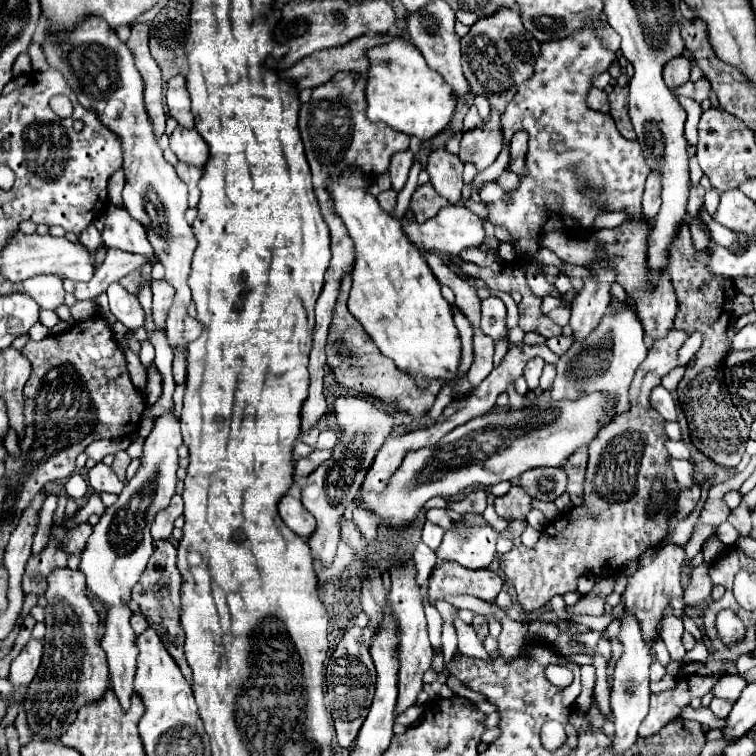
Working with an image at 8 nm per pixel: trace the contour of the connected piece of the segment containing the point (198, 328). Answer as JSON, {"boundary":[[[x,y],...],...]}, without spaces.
{"boundary":[[[186,317],[184,321],[184,335],[186,335],[186,341],[194,341],[198,335],[202,333],[202,325],[198,325],[198,321],[194,317]]]}

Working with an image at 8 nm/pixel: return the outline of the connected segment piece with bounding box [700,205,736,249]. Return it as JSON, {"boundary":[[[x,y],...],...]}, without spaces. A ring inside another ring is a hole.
{"boundary":[[[704,205],[700,208],[700,215],[704,222],[708,225],[711,238],[723,247],[730,249],[735,242],[736,234],[735,232],[729,230],[728,228],[720,225],[719,223],[712,220],[709,213],[706,211]]]}

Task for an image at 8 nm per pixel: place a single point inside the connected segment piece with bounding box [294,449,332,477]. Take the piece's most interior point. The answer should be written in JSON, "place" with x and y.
{"place":[305,465]}

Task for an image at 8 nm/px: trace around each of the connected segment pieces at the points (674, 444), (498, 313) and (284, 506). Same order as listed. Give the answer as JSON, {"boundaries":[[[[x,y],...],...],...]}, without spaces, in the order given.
{"boundaries":[[[[668,439],[666,447],[668,447],[670,455],[676,457],[676,459],[688,459],[688,457],[690,457],[690,453],[688,453],[688,449],[686,449],[686,445],[684,445],[682,441],[672,441],[672,439]]],[[[488,297],[482,301],[482,323],[480,329],[484,335],[492,337],[494,343],[508,341],[506,327],[506,307],[498,297]]],[[[286,495],[282,497],[280,505],[278,505],[278,511],[280,511],[280,517],[282,521],[300,537],[310,537],[310,533],[314,531],[314,517],[312,513],[308,513],[302,505],[300,499],[292,497],[292,495]]]]}

